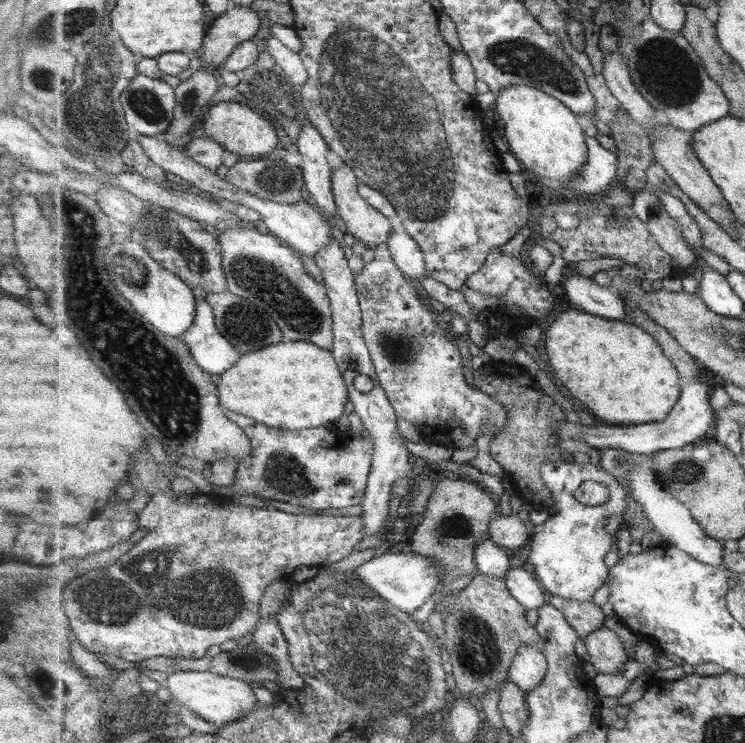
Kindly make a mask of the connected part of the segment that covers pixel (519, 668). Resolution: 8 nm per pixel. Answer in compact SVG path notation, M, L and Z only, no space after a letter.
M523 645L510 668L510 678L525 693L535 691L548 672L548 661L544 651Z

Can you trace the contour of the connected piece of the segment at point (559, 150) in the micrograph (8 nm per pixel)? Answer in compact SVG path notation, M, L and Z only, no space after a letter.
M514 84L503 88L498 94L492 113L504 121L509 152L526 170L546 183L556 184L559 190L568 185L571 179L580 178L589 160L588 137L585 136L585 125L579 114L563 104L562 100L541 89Z

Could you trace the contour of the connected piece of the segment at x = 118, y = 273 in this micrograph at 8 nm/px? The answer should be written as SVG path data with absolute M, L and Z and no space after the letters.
M137 239L113 244L107 254L107 266L115 280L119 292L151 324L154 324L164 335L181 337L192 327L197 312L195 292L187 286L181 277L167 270L163 264L147 250L143 242Z

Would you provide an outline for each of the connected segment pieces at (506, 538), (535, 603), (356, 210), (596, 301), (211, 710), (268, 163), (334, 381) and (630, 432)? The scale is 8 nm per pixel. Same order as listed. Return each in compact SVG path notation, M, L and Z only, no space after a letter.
M499 515L490 522L489 535L499 546L520 549L530 544L533 532L527 529L517 515Z
M522 564L509 569L506 576L506 585L510 593L527 610L539 611L549 604L549 593L540 580L537 580L529 570L525 570Z
M343 163L343 166L334 170L332 174L332 190L339 208L338 214L343 220L343 228L353 237L361 240L367 248L374 249L377 244L386 244L395 230L391 227L389 217L368 204L362 194L358 192L360 183L361 180L355 174L354 169L347 166L347 163Z
M567 269L562 273L561 284L573 306L595 316L628 322L626 301L608 287L597 284L592 278L570 274Z
M178 671L168 675L165 681L171 697L201 718L221 727L227 723L237 722L257 707L259 700L255 697L254 684L247 681L219 676L211 672Z
M278 157L274 160L243 158L228 170L225 179L245 193L251 193L262 200L274 201L278 204L297 204L303 201L302 188L306 184L303 179L303 169L300 166L289 166Z
M286 342L287 344L275 344L263 350L243 354L239 358L239 364L235 363L233 368L220 376L220 403L228 411L237 412L271 428L301 431L336 423L344 415L350 393L348 384L337 366L338 362L335 362L334 353L312 342Z
M704 374L698 379L685 382L682 395L675 405L675 412L670 412L667 420L653 424L637 424L637 426L585 426L581 423L563 421L558 424L556 434L561 439L584 440L592 448L601 451L603 448L620 448L633 456L652 456L653 454L683 448L688 444L703 439L707 432L715 429L716 413L709 404L709 386Z

